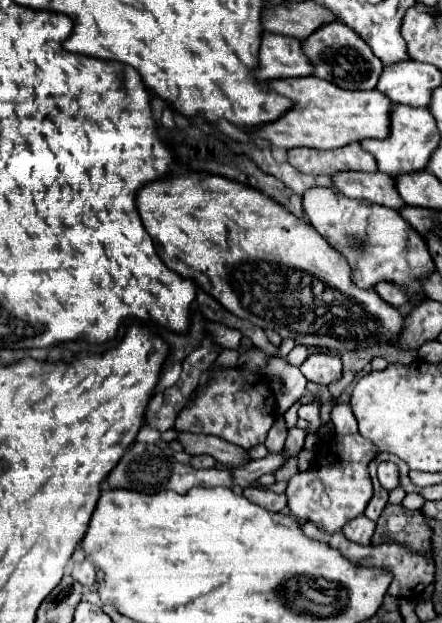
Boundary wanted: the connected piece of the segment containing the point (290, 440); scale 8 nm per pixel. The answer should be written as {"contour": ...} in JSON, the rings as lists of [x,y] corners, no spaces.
{"contour":[[[291,427],[291,429],[289,429],[287,441],[285,441],[285,453],[287,453],[287,457],[295,455],[295,453],[303,447],[305,437],[307,437],[307,433],[305,433],[303,429],[299,429],[299,427]]]}

